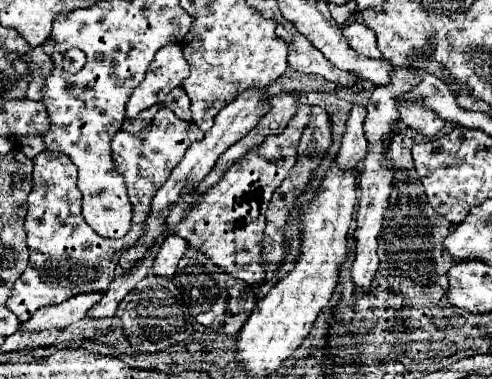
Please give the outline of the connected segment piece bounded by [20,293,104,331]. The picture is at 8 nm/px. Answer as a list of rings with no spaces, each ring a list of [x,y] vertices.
[[[78,293],[78,297],[70,297],[70,301],[58,303],[54,307],[42,307],[38,309],[26,323],[22,323],[22,329],[40,331],[40,329],[52,329],[52,327],[68,327],[70,323],[82,319],[88,309],[92,309],[104,293]]]

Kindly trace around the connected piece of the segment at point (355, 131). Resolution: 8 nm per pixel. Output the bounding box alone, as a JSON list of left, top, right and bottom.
[336,103,368,169]

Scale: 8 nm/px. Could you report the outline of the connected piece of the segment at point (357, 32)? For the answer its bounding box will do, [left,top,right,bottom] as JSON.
[342,21,382,57]

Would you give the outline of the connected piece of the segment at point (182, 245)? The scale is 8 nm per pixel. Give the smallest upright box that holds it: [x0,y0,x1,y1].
[152,235,188,277]

